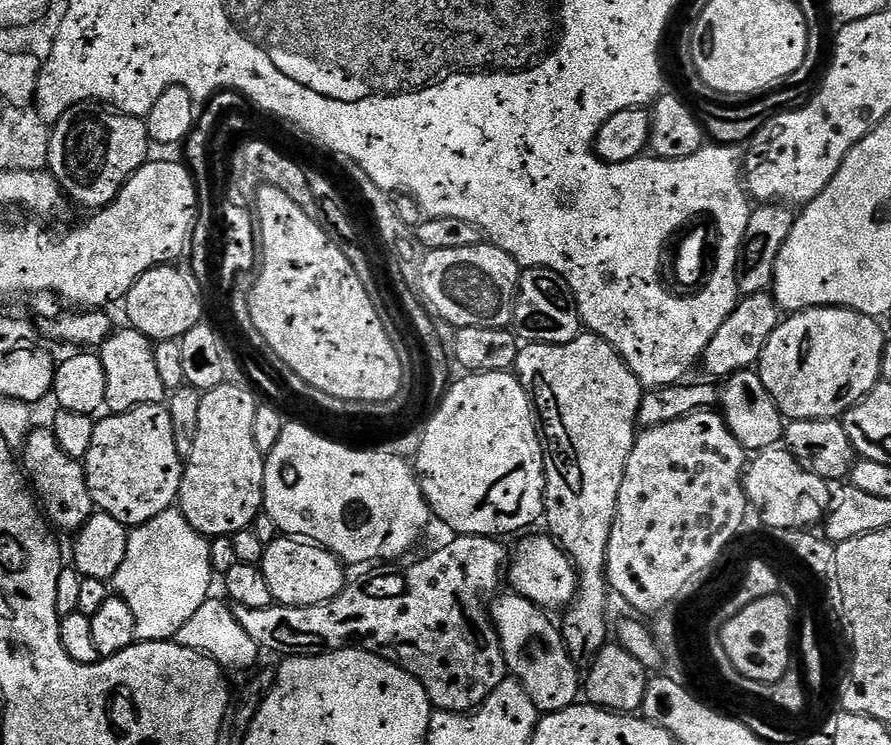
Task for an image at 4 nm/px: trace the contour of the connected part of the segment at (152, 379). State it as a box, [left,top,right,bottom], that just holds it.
[98,326,166,413]

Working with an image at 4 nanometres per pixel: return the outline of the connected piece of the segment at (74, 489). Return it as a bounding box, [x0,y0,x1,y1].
[22,426,94,534]

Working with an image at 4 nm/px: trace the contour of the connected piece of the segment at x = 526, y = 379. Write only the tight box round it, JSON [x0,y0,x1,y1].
[515,330,645,666]

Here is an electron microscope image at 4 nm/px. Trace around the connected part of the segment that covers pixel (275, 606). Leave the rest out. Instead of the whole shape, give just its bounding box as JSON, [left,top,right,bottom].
[232,534,510,714]

